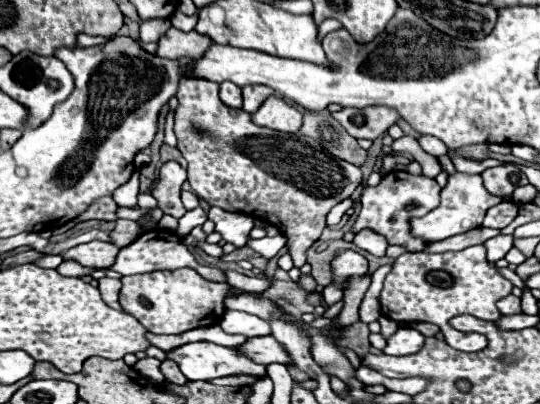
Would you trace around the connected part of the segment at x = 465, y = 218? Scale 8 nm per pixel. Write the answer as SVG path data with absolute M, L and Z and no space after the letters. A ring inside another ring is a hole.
M457 172L457 174L449 176L447 186L441 190L441 204L435 210L431 210L427 216L415 218L411 222L411 234L425 240L425 242L437 242L437 240L445 240L445 238L455 236L455 234L463 234L467 230L479 228L485 212L499 202L501 202L499 196L493 196L485 190L479 174L469 176L469 174Z

